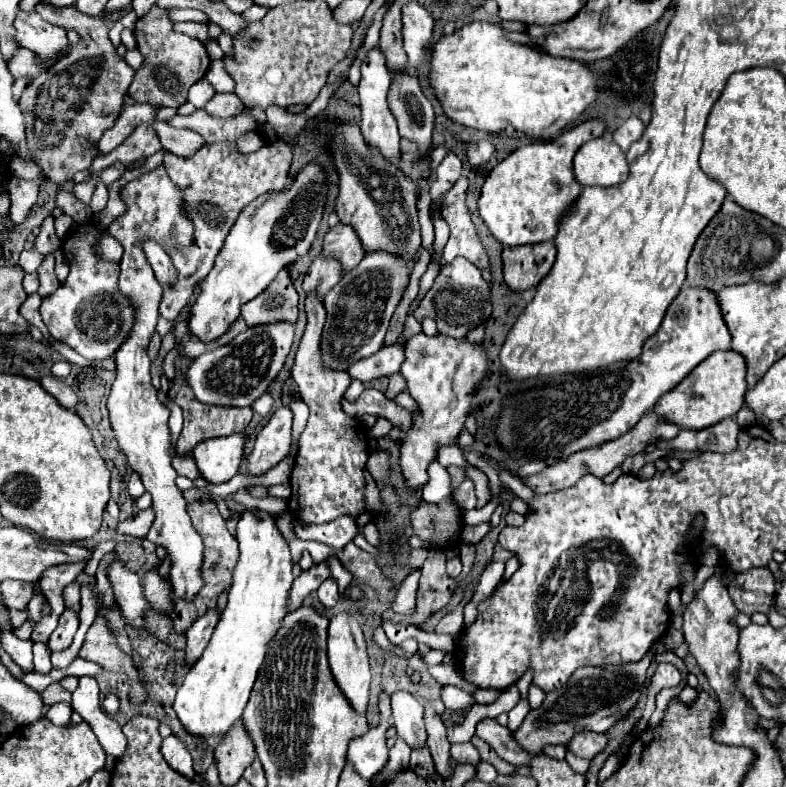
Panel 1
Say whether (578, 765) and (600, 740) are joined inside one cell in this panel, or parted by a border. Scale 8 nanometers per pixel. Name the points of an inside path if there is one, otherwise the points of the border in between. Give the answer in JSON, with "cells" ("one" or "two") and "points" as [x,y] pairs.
{"cells":"two","points":[[580,757],[584,759],[591,759]]}

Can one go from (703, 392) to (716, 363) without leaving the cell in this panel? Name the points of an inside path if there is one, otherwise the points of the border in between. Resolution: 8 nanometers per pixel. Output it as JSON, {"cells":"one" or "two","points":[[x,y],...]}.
{"cells":"one","points":[[715,380]]}

